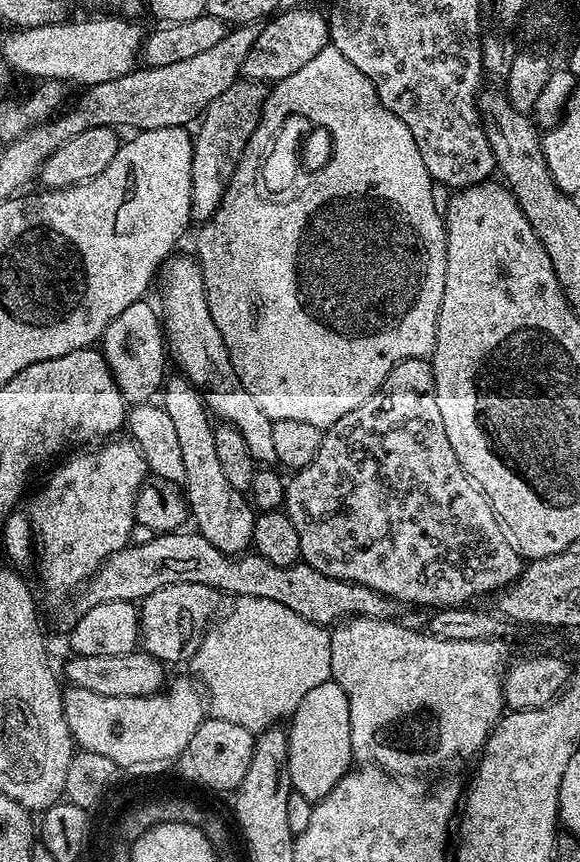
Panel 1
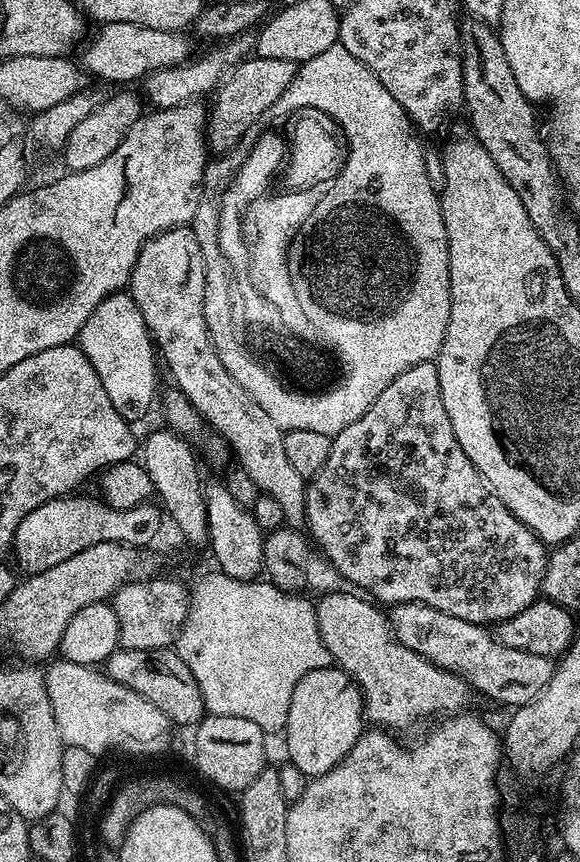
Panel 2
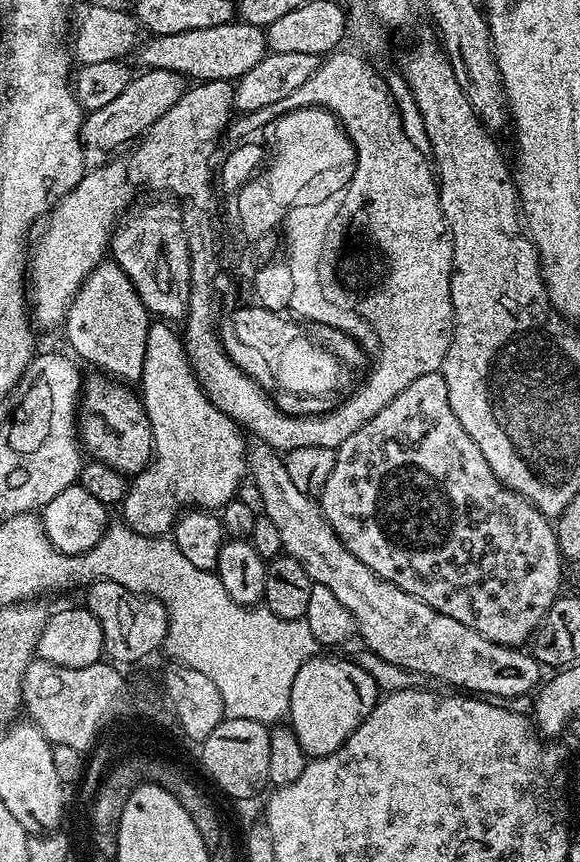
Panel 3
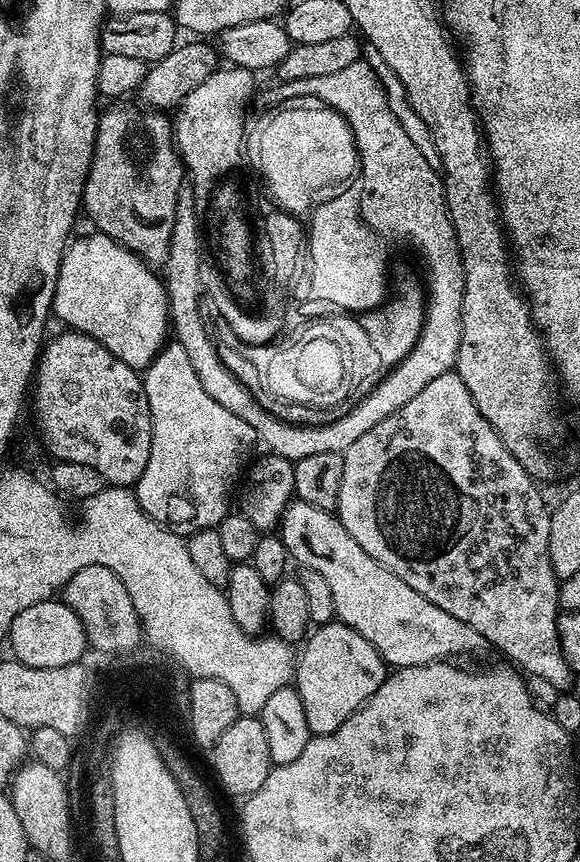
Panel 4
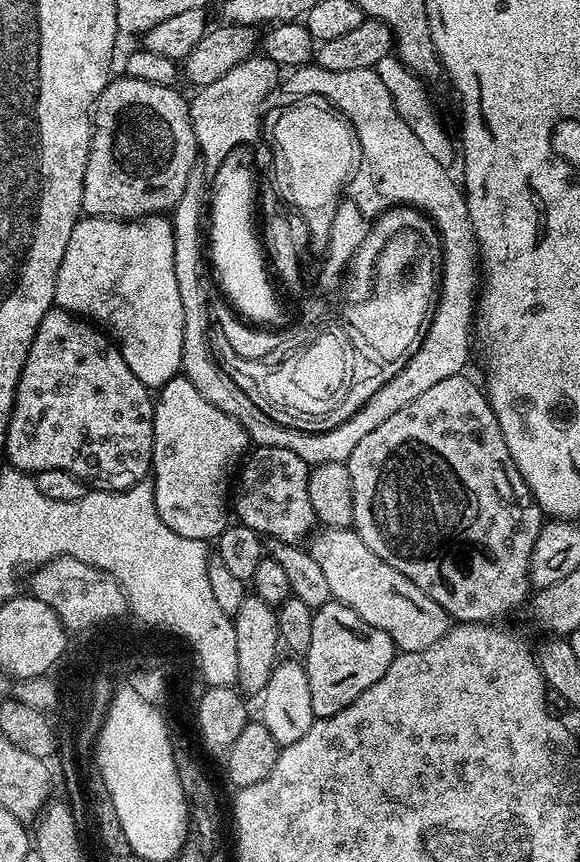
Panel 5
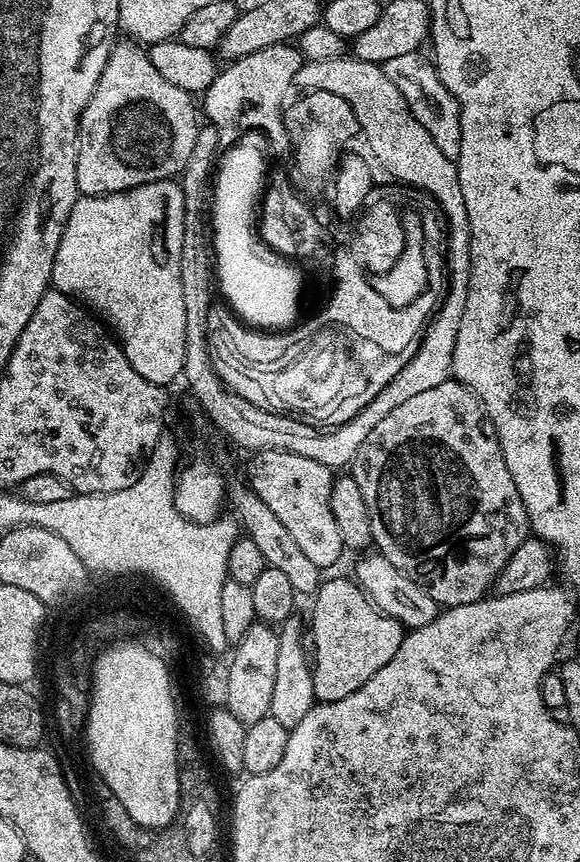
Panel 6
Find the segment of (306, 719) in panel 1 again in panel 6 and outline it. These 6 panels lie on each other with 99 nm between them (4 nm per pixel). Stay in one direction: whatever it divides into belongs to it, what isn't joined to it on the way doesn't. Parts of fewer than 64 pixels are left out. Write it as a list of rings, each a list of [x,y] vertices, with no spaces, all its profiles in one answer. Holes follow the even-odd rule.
[[[336,576],[333,580],[325,579],[314,593],[312,604],[312,620],[310,616],[310,644],[316,647],[316,660],[311,661],[312,681],[314,682],[314,694],[321,704],[326,702],[338,702],[338,698],[346,698],[346,694],[354,694],[358,686],[366,686],[394,654],[402,646],[406,635],[404,625],[400,624],[393,616],[387,616],[381,612],[368,595],[360,589],[355,579],[344,576]]]

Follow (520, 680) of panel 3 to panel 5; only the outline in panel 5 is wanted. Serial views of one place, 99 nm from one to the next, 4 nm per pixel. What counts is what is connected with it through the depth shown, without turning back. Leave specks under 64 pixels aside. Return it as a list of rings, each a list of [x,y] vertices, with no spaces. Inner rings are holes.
[[[321,527],[311,533],[306,550],[323,570],[326,582],[332,591],[332,599],[339,604],[350,606],[350,610],[354,610],[354,614],[358,614],[358,618],[362,618],[370,626],[374,626],[378,630],[386,630],[386,634],[390,634],[390,638],[400,652],[424,650],[426,646],[432,646],[434,642],[438,642],[438,638],[442,638],[448,632],[450,627],[448,612],[442,610],[442,606],[438,606],[438,602],[434,602],[434,598],[430,598],[425,592],[418,590],[418,586],[414,586],[414,582],[410,582],[410,578],[406,578],[406,574],[402,574],[391,568],[386,562],[382,562],[382,558],[378,558],[378,554],[374,554],[374,550],[370,550],[370,546],[366,546],[359,534],[352,528]]]

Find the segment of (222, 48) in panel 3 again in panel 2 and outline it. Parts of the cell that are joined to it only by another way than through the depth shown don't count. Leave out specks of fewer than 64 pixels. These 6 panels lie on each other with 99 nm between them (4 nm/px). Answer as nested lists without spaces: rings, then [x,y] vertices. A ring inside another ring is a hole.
[[[114,22],[103,25],[100,33],[87,41],[82,67],[89,77],[109,80],[118,86],[128,86],[131,80],[143,81],[163,68],[173,68],[189,59],[188,40],[184,32],[150,30],[150,26],[134,26],[130,22]]]

